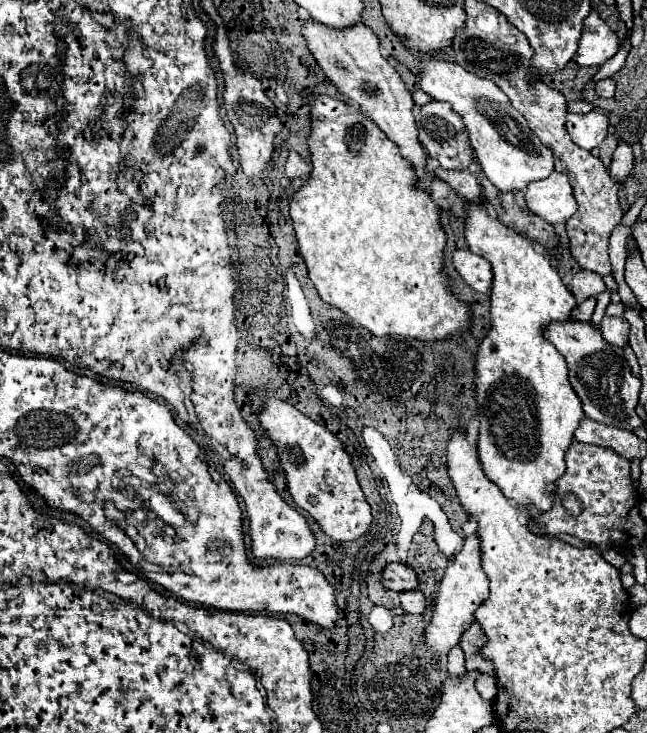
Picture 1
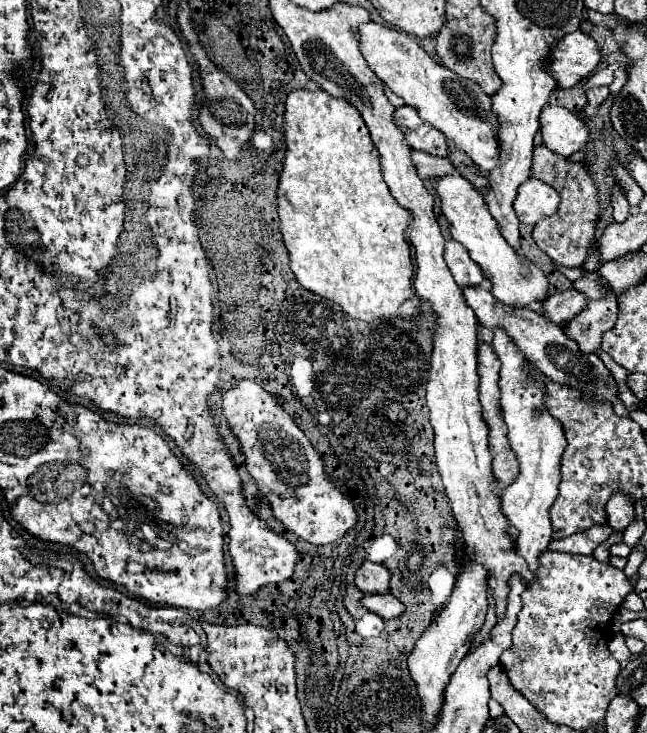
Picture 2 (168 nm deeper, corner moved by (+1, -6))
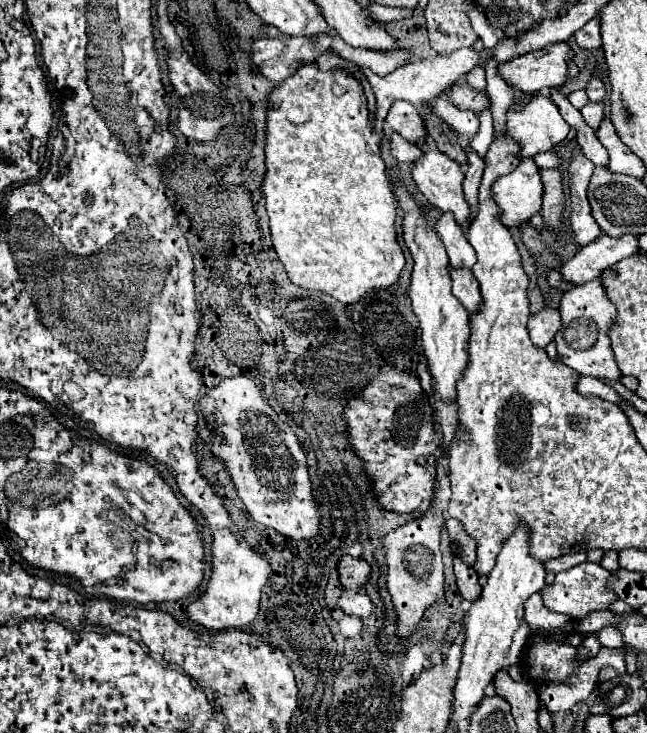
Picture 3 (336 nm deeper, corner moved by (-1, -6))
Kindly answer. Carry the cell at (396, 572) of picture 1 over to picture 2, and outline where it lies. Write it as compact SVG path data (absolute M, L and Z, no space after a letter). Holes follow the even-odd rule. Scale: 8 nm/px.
M365 561L355 575L355 585L363 593L381 593L381 595L389 593L391 591L389 583L391 583L391 571L385 565L371 561Z

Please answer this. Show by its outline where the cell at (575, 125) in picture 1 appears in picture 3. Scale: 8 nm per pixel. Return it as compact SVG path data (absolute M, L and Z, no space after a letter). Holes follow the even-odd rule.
M533 93L525 105L511 105L507 111L507 137L519 143L521 147L517 153L519 161L525 157L537 155L541 151L551 151L555 145L559 145L567 137L569 129L571 127L561 117L557 105L541 93Z

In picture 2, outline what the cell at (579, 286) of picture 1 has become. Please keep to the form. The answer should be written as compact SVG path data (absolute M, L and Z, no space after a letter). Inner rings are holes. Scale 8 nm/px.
M567 289L563 293L557 293L557 295L551 295L543 307L541 307L541 313L547 317L547 319L553 319L553 323L563 323L567 319L573 319L579 311L583 311L587 305L587 297L577 291L577 289Z

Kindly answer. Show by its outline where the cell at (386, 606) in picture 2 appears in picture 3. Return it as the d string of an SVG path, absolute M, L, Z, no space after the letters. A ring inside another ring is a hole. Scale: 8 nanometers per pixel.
M343 591L341 597L337 599L337 607L347 613L347 615L357 615L361 619L367 619L373 611L373 603L369 601L369 597L361 591L353 593L353 591Z

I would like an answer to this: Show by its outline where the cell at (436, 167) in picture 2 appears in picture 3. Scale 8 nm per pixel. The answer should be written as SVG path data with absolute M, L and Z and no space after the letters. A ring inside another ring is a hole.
M389 133L389 143L391 143L391 155L401 161L401 163L415 163L415 159L419 159L419 149L413 147L413 143L405 141L399 133Z

